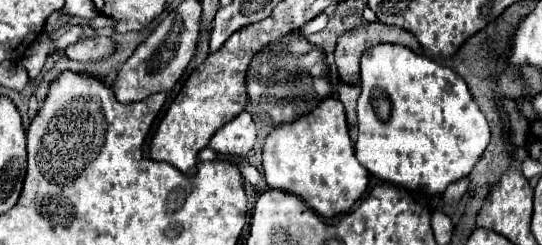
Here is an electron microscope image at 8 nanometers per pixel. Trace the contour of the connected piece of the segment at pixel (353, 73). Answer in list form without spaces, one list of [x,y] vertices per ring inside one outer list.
[[[366,22],[360,26],[360,30],[350,30],[348,34],[344,34],[344,38],[340,38],[340,42],[336,46],[336,66],[338,66],[338,74],[344,84],[360,84],[360,56],[376,44],[400,44],[414,52],[420,52],[420,44],[406,30],[400,30],[396,26],[390,28],[390,26],[384,26],[382,22],[372,22],[372,24]]]

